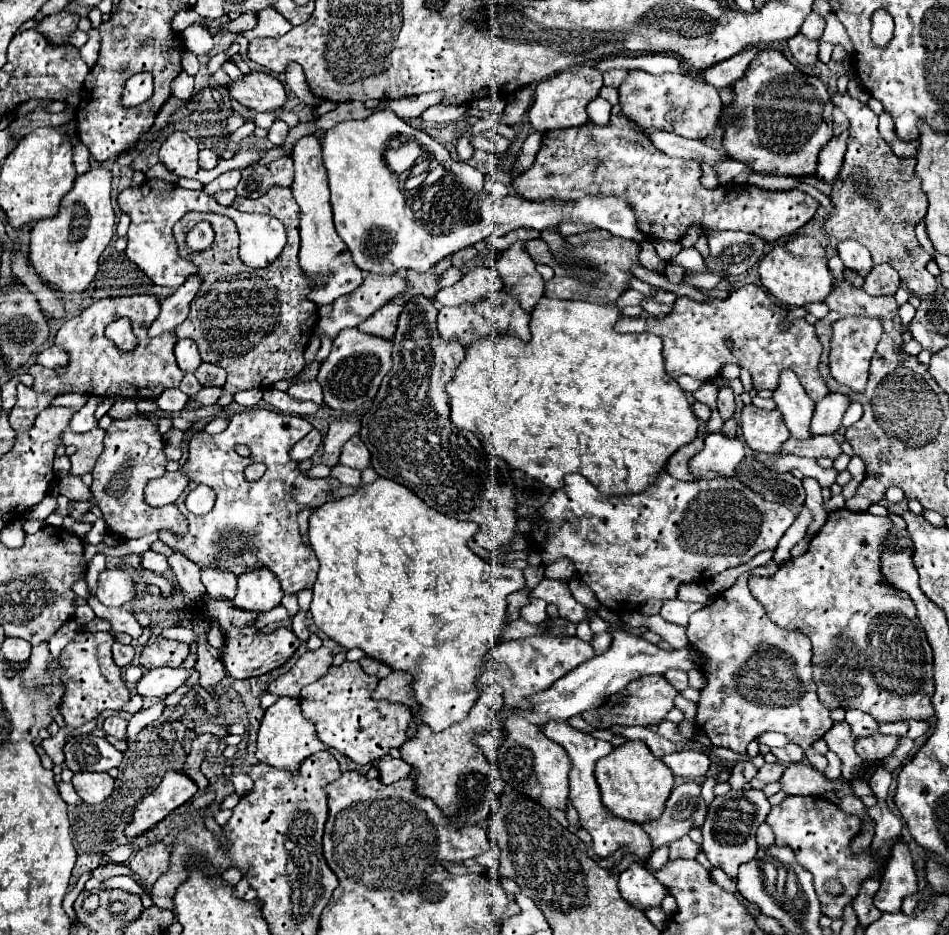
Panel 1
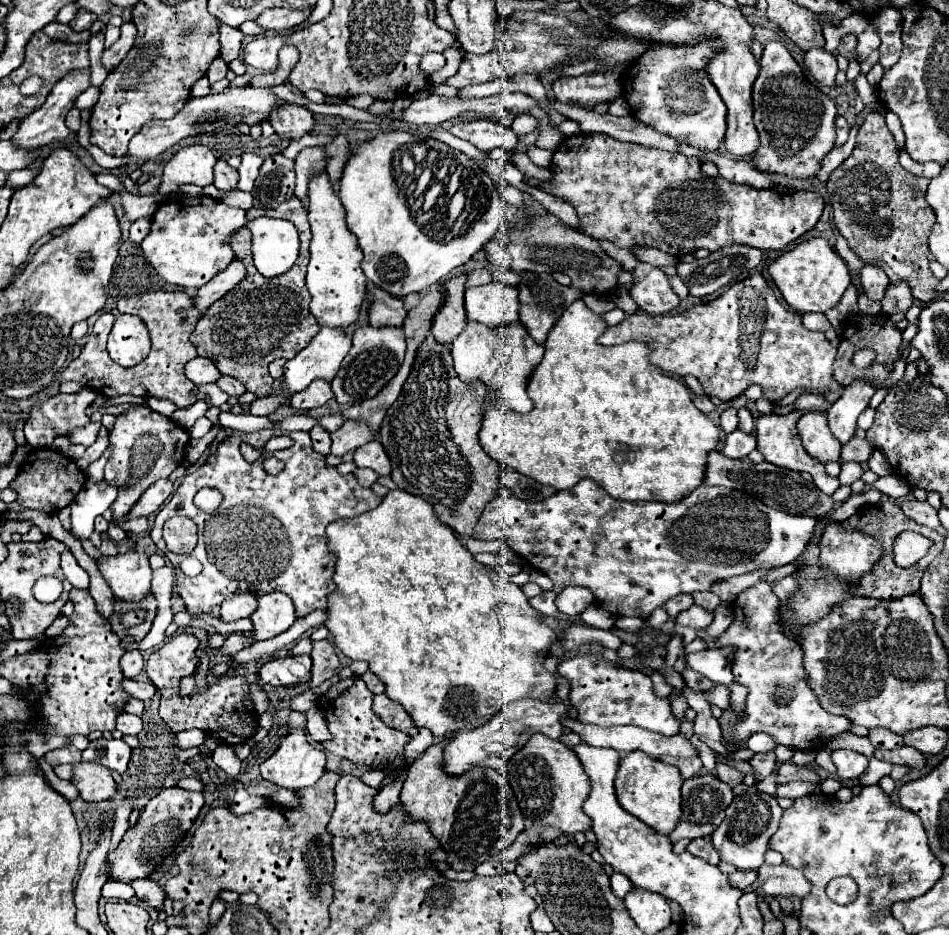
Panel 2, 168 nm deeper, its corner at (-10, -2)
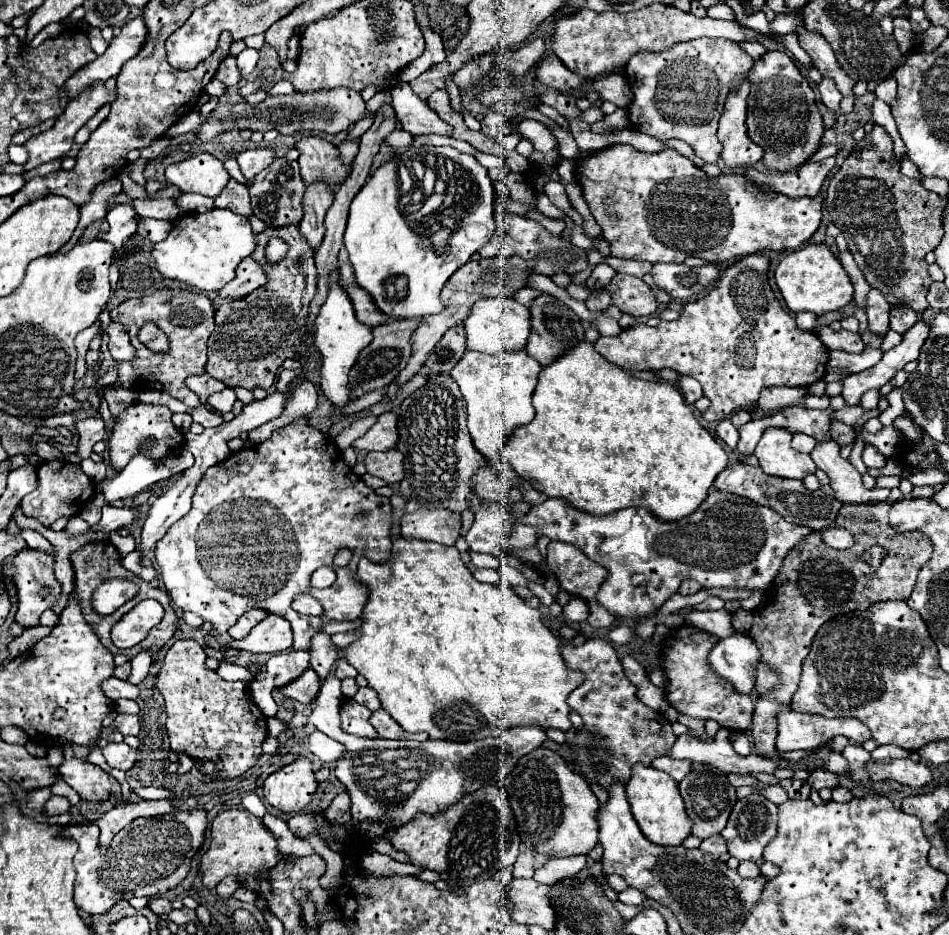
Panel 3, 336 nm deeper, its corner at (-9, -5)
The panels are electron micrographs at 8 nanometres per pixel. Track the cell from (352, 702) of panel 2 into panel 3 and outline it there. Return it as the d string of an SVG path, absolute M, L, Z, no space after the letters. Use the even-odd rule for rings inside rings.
M343 700L341 704L341 728L347 732L347 734L353 734L353 736L365 736L365 738L375 738L375 730L373 726L369 724L367 716L371 712L361 706L361 704L355 704L353 700Z

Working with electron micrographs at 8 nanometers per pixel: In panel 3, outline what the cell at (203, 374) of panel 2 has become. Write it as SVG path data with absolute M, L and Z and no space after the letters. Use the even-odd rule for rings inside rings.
M201 374L201 376L191 376L187 378L187 386L201 398L201 402L207 400L207 396L215 394L215 392L221 392L225 386L223 382L211 378L209 374Z

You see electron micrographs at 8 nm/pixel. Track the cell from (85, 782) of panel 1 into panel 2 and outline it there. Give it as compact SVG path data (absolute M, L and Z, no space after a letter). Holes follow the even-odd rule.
M82 761L74 765L72 783L78 787L84 801L106 801L116 793L116 781L112 779L110 771L96 763L92 765Z

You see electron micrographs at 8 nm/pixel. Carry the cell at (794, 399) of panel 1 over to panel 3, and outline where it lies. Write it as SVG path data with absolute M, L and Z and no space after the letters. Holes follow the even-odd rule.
M829 440L823 444L817 444L815 450L811 452L813 462L817 468L821 468L829 480L831 488L835 492L835 498L845 504L877 504L885 502L889 496L889 490L879 488L879 490L867 490L863 486L861 474L849 464L849 460L841 458L839 454L839 444Z

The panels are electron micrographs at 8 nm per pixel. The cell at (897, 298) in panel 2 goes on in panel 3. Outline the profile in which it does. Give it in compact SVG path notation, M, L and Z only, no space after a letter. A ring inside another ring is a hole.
M891 308L891 330L903 334L917 322L917 314L907 308Z

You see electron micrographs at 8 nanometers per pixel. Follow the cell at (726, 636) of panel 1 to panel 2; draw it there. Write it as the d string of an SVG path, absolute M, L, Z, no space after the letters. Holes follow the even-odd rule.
M758 581L754 587L744 589L736 601L732 603L732 611L734 611L734 621L730 623L730 627L718 635L718 637L710 637L706 635L704 629L698 631L698 637L706 643L708 649L712 647L734 647L734 665L732 665L732 673L734 673L734 681L740 685L746 685L750 689L748 697L746 697L746 707L740 713L736 713L732 707L728 707L722 717L718 719L722 725L722 737L724 741L732 743L732 745L742 745L744 741L748 741L748 737L756 731L764 731L770 733L778 739L778 743L792 747L792 749L818 749L822 745L826 745L828 739L836 737L842 731L850 729L850 721L846 717L838 717L838 715L830 715L826 713L820 703L816 693L810 689L808 679L806 679L806 669L804 669L804 651L802 647L788 635L784 635L780 621L778 621L778 597L772 593L772 585L768 581Z

